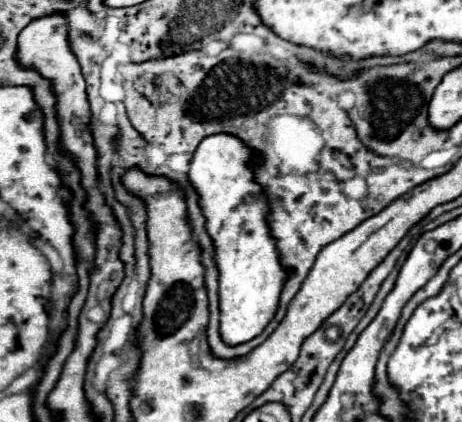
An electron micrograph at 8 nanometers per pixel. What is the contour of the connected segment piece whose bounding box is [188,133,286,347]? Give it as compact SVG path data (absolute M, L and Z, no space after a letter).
M220 133L220 135L206 137L198 145L188 171L188 181L192 189L198 193L198 199L200 199L198 205L202 209L202 215L206 217L206 231L214 243L214 259L218 267L218 287L220 287L218 289L220 337L230 347L246 343L264 331L264 327L276 313L280 291L286 281L286 271L280 265L274 239L270 237L270 231L266 225L268 203L264 193L258 191L258 183L254 181L254 175L252 175L252 163L258 163L256 159L252 159L252 149L248 149L238 137Z

